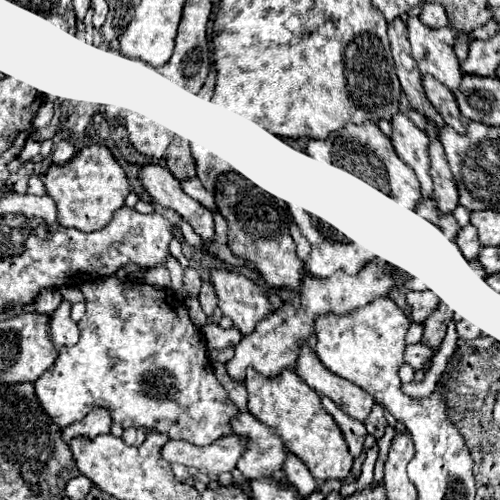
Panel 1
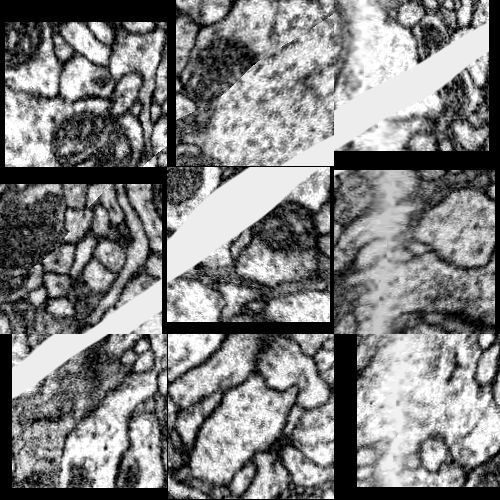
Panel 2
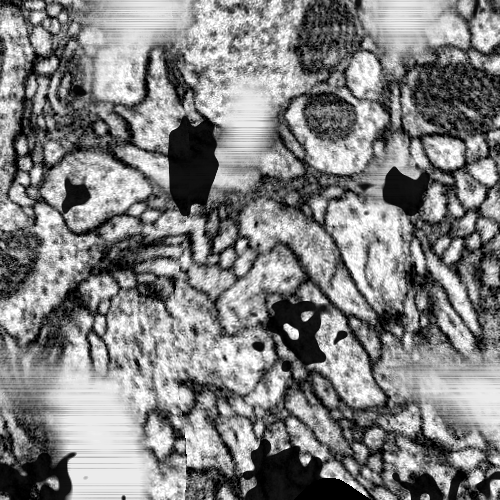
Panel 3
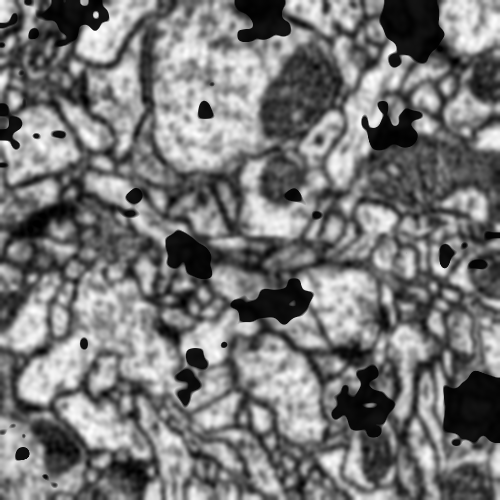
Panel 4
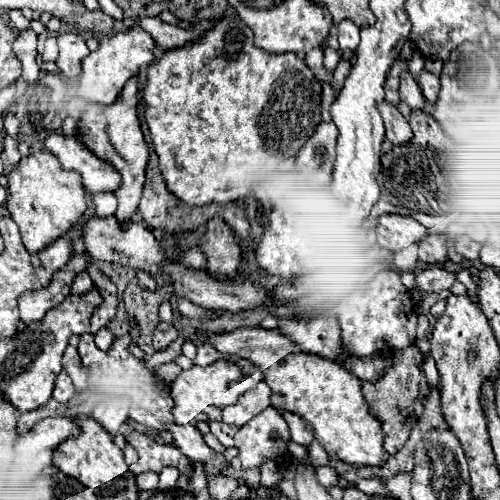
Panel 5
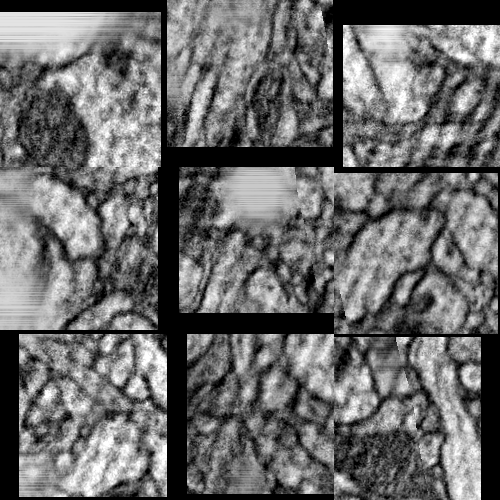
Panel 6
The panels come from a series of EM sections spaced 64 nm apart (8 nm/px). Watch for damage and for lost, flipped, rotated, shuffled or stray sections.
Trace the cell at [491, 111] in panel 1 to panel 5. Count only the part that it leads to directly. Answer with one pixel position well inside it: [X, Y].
[412, 96]

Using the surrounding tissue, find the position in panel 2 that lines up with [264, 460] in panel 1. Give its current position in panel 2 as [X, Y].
[272, 470]

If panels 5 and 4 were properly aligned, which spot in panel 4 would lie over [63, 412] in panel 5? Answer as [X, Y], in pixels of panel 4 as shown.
[59, 357]

